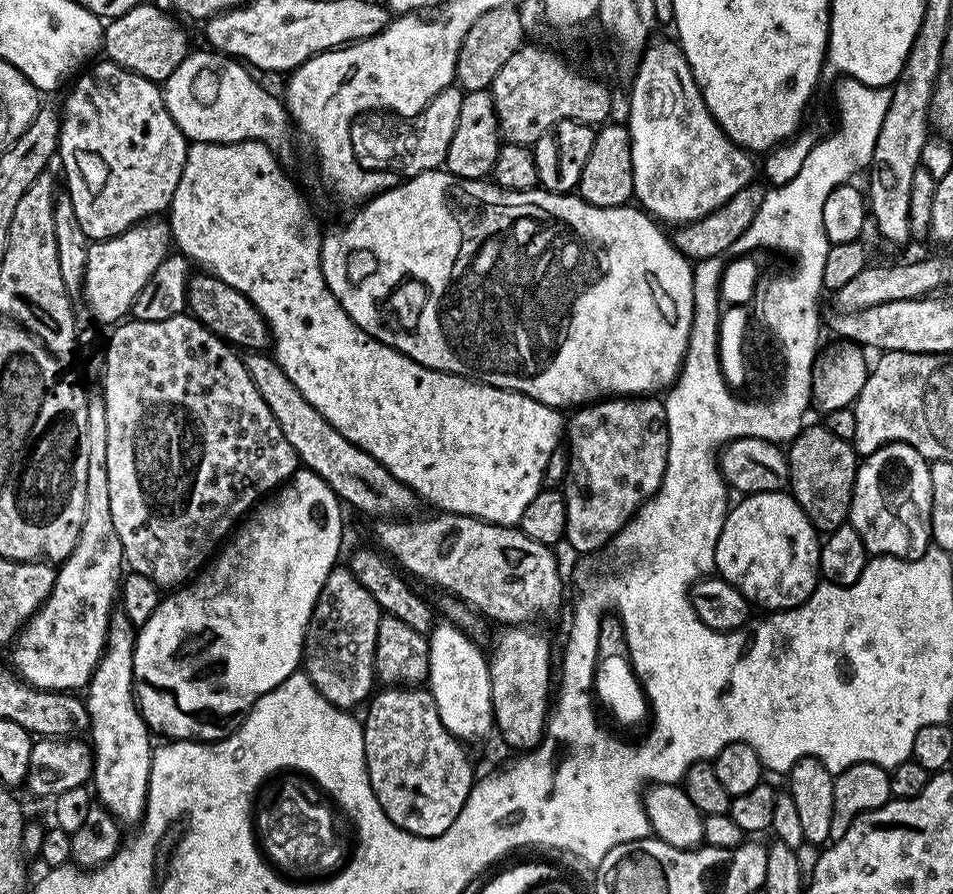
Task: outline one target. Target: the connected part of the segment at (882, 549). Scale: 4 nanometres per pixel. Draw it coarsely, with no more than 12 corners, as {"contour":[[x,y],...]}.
{"contour":[[859,461],[848,520],[873,557],[930,547],[930,464]]}

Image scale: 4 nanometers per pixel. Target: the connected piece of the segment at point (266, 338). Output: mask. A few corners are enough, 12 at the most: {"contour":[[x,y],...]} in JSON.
{"contour":[[211,274],[187,311],[233,348],[264,352],[272,330],[246,294]]}

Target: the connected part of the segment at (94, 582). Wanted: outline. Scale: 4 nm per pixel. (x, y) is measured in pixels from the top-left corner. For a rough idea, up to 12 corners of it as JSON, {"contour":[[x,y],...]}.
{"contour":[[88,396],[86,518],[11,645],[17,676],[87,689],[126,561],[106,402]]}

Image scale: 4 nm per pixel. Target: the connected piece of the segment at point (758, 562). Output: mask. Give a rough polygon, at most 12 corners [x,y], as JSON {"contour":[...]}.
{"contour":[[787,491],[733,503],[721,580],[760,610],[796,608],[818,533]]}

